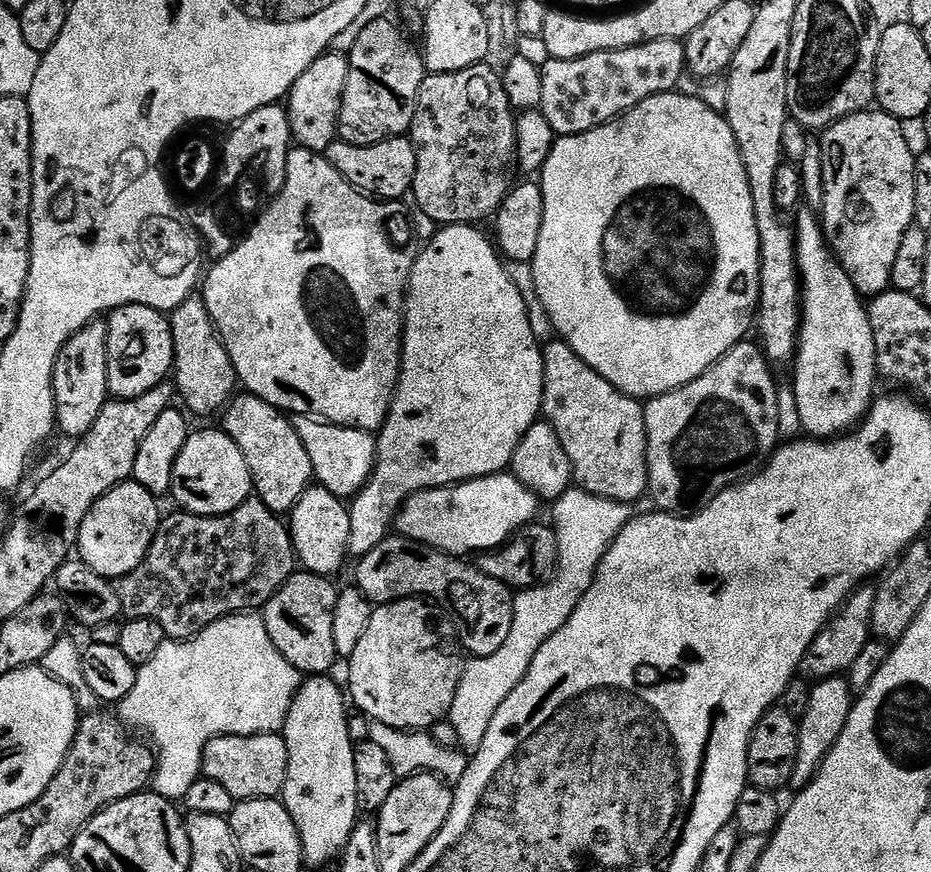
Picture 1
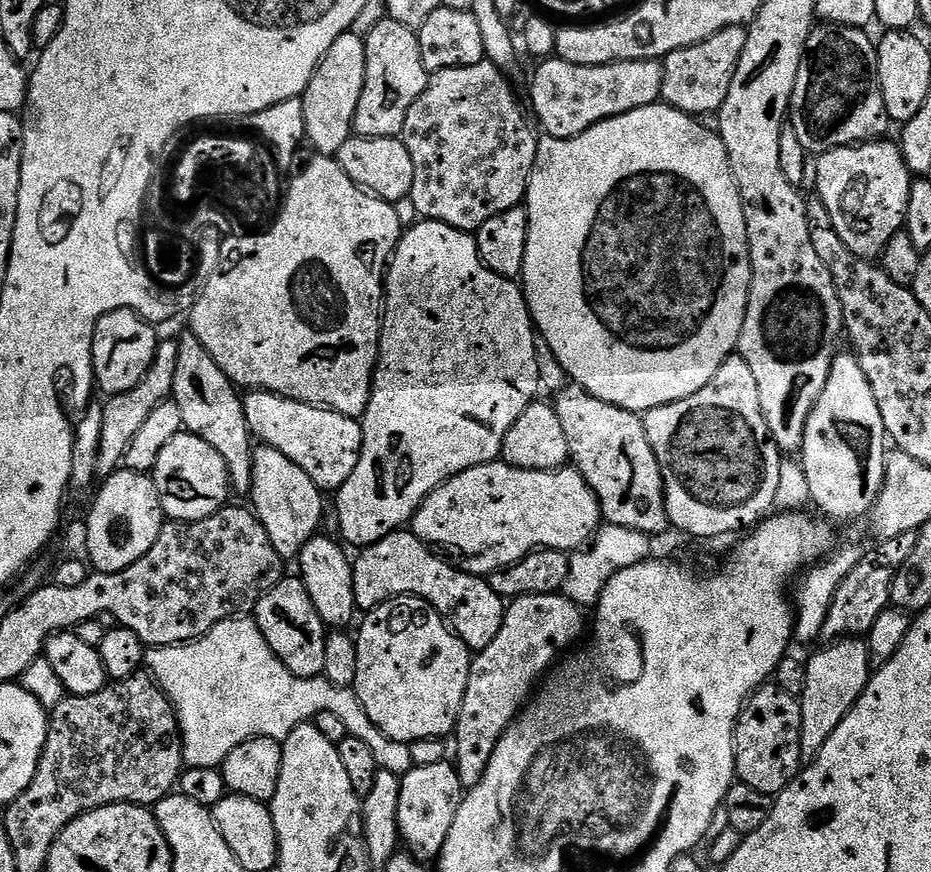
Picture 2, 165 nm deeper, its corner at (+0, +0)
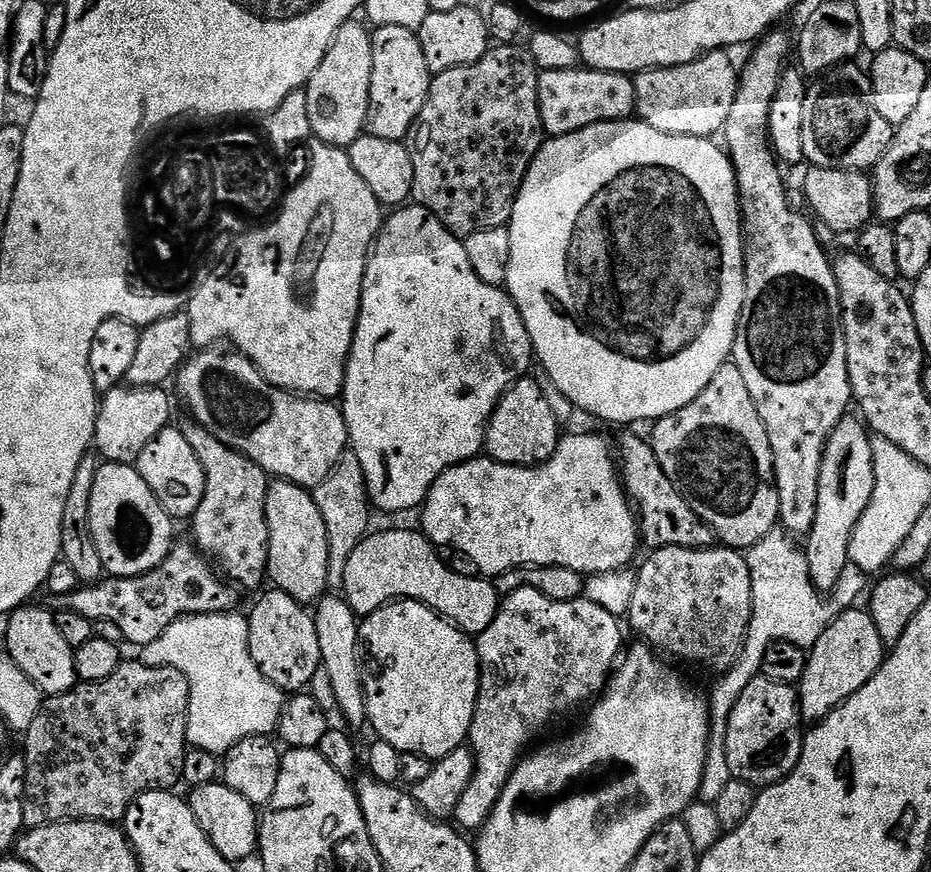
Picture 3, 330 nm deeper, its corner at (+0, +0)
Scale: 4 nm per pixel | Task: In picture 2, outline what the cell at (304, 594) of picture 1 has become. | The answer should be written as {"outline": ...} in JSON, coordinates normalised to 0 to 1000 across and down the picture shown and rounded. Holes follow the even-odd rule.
{"outline":[[[321,663],[300,665],[284,685],[275,692],[273,710],[281,732],[294,745],[294,750],[320,778],[337,778],[347,775],[350,764],[350,732],[352,725],[346,709],[342,709],[342,700],[337,700],[337,690],[333,690],[333,681],[327,666]]]}

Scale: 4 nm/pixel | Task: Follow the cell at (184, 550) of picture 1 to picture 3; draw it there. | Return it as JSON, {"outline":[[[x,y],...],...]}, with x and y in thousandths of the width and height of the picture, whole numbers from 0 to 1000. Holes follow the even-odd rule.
{"outline":[[[186,623],[180,639],[157,658],[112,663],[102,670],[87,672],[74,683],[59,685],[59,696],[64,700],[74,697],[79,704],[88,704],[101,713],[113,711],[147,741],[165,736],[165,732],[172,731],[197,706],[250,701],[255,696],[255,675],[233,655],[229,643],[209,623],[201,623]]]}

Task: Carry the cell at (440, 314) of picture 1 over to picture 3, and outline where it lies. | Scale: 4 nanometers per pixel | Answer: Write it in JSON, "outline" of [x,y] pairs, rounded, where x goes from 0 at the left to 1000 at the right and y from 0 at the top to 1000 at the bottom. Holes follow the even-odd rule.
{"outline":[[[434,236],[422,242],[425,244],[422,248],[420,244],[414,251],[412,260],[404,272],[396,292],[389,328],[387,360],[382,370],[378,401],[374,407],[367,451],[367,460],[369,459],[367,471],[374,490],[376,514],[380,521],[385,521],[389,532],[389,544],[394,555],[394,571],[412,587],[438,587],[441,583],[450,584],[459,571],[461,562],[466,557],[466,553],[476,541],[481,537],[499,532],[502,528],[512,526],[521,517],[524,485],[535,461],[554,437],[564,435],[568,430],[567,421],[574,417],[569,383],[565,378],[565,369],[561,369],[561,360],[550,345],[550,341],[541,330],[526,328],[518,323],[513,314],[509,314],[505,305],[505,296],[501,296],[497,274],[479,264],[479,259],[475,259],[475,255],[470,255],[470,250],[462,245],[462,241],[450,236],[438,237]]]}

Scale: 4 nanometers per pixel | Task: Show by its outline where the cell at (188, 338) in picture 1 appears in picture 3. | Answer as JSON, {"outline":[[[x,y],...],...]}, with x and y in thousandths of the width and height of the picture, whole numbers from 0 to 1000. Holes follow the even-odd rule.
{"outline":[[[205,479],[199,482],[199,486],[195,486],[198,501],[200,507],[204,507],[204,511],[208,511],[208,521],[213,521],[213,528],[217,530],[217,537],[221,544],[221,567],[211,588],[204,593],[207,615],[205,618],[224,642],[234,648],[235,655],[250,671],[259,675],[260,673],[275,674],[279,669],[285,669],[288,655],[290,612],[286,603],[286,567],[290,547],[281,539],[281,534],[277,534],[259,518],[253,518],[247,511],[243,511],[243,507],[236,507],[234,502],[230,502],[226,493],[221,493]]]}

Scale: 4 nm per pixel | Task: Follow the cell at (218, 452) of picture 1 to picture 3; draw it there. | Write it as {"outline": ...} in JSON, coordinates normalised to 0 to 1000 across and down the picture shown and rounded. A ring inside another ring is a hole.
{"outline":[[[192,490],[176,491],[174,498],[170,498],[170,502],[165,502],[165,507],[157,511],[157,516],[153,516],[144,536],[150,540],[157,557],[161,557],[161,562],[182,592],[204,594],[211,588],[221,567],[221,544],[217,530],[213,528],[213,521],[208,521],[208,511],[200,507]]]}

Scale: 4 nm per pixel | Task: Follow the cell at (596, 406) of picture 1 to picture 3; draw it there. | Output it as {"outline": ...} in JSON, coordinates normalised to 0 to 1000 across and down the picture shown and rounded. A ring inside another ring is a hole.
{"outline":[[[670,500],[664,509],[664,528],[668,533],[668,555],[685,588],[687,612],[697,630],[711,627],[763,628],[770,623],[769,609],[735,573],[724,553],[711,539],[699,508],[687,500]]]}

